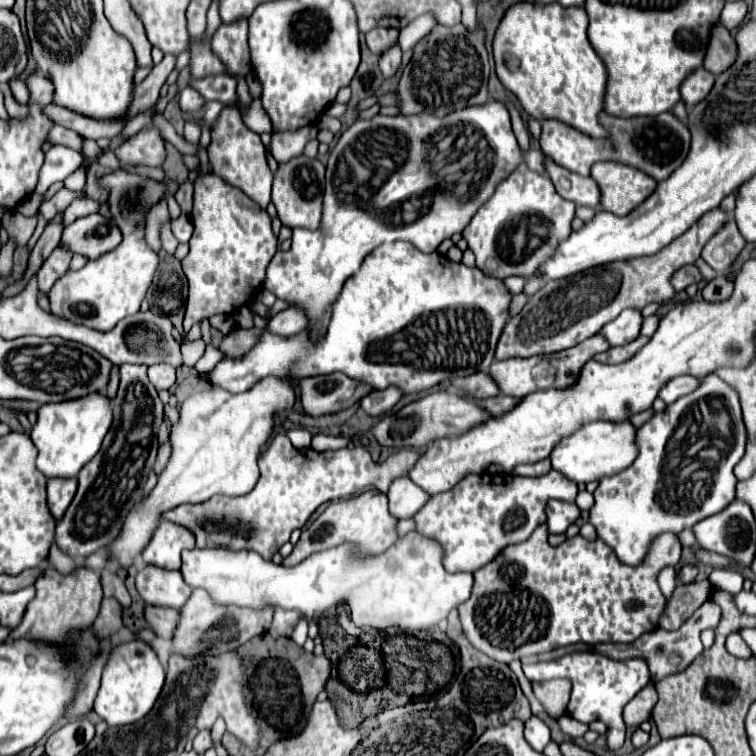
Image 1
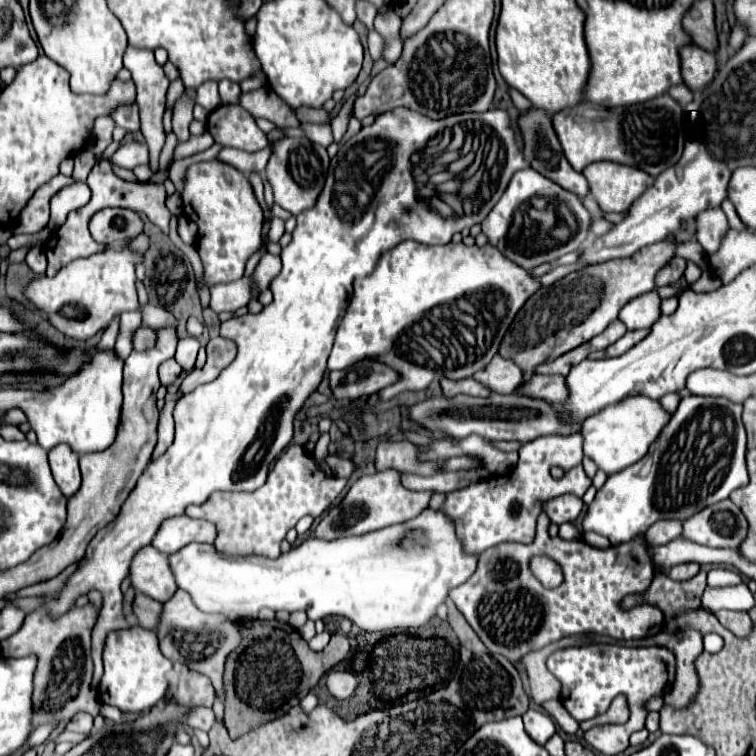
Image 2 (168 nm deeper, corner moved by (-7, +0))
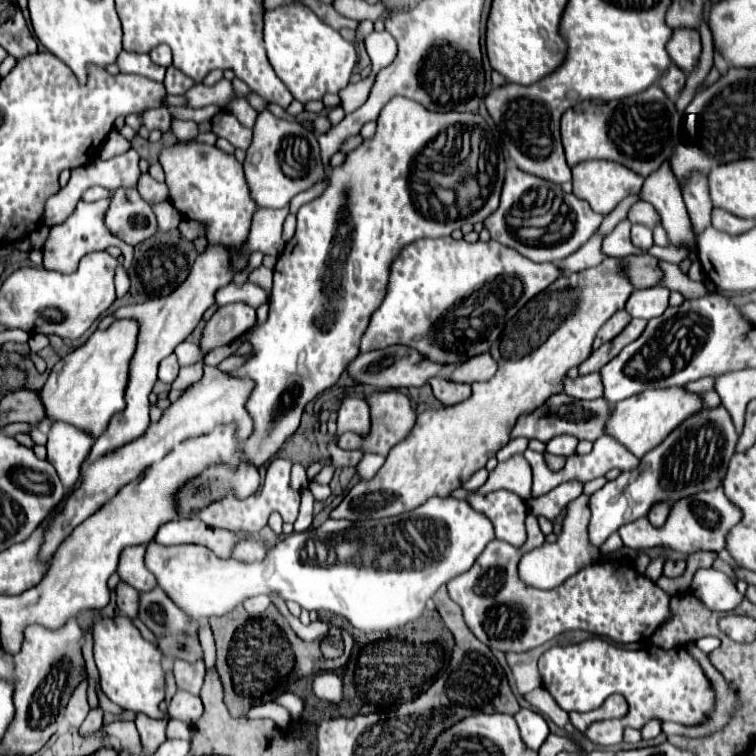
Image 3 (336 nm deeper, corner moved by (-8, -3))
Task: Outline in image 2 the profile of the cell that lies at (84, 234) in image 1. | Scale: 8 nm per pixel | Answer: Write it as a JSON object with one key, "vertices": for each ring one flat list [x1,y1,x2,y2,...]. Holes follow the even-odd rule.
{"vertices":[[101,209,89,221,89,231,99,243,135,239,143,233,143,219,131,209]]}

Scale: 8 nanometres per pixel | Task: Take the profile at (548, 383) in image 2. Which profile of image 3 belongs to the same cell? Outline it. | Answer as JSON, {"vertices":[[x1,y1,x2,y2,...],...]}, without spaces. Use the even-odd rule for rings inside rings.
{"vertices":[[586,374,578,376,576,380,564,378,564,394,576,398,576,400,596,400,602,396,600,390,600,376,598,374]]}

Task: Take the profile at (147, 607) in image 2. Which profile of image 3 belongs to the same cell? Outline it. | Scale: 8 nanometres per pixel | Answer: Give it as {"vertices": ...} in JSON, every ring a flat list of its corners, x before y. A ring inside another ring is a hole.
{"vertices":[[120,582,118,588,116,588,116,602,118,602,118,608,124,616,128,618,136,618,138,616,138,610,140,610,140,592,134,590,132,586]]}

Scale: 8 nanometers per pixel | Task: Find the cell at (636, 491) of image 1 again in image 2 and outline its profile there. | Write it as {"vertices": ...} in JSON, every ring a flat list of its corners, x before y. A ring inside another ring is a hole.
{"vertices":[[697,395,683,397,671,421,655,439,653,443,655,451,647,453,647,457,629,465,627,469,613,473,607,479,607,483,597,491,593,503,587,507,587,513,583,517,583,529,607,537,611,545,627,543,637,533,645,533,659,519,683,521,701,511,703,507,727,499,733,489,747,485,749,483,745,465,747,447,745,447,745,427,741,421,741,409,743,409,741,405,731,403,729,399,723,397,697,397],[647,461,651,461,651,469,647,475,641,475,641,469,643,465,647,465]]}

